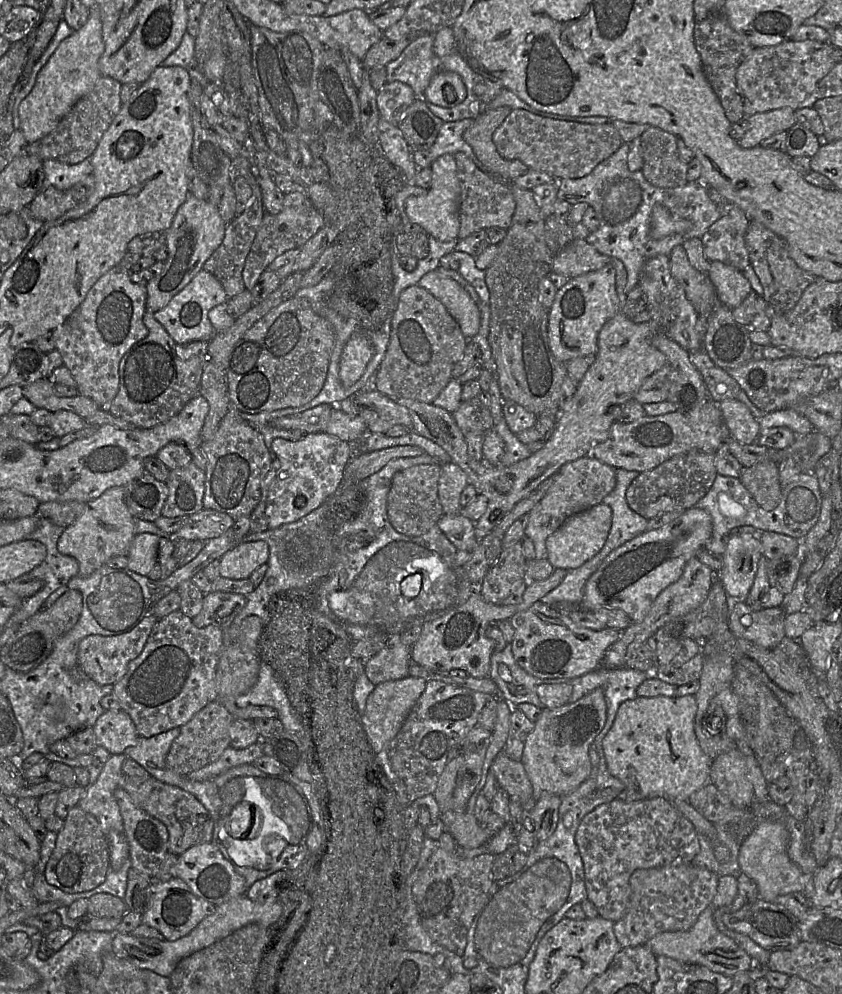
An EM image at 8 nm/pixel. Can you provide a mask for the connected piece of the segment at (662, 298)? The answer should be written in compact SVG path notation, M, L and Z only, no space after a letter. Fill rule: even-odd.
M657 255L647 260L641 269L637 285L646 295L646 310L650 313L651 320L659 325L659 330L687 351L703 350L704 337L695 329L698 313L686 298L682 287L671 276L668 256Z

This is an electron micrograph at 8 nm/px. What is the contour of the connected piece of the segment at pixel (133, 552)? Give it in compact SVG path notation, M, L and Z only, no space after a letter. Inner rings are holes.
M151 533L136 534L129 548L127 568L147 576L157 562L160 537Z

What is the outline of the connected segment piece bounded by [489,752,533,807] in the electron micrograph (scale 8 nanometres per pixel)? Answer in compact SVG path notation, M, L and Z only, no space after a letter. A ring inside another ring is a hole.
M500 752L489 770L495 775L499 787L507 792L510 799L517 800L522 807L533 798L532 785L521 761L514 761L504 752Z

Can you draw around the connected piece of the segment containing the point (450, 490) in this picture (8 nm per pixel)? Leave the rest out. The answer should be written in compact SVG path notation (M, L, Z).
M454 462L441 465L438 497L444 514L460 513L460 496L468 485L467 474Z

